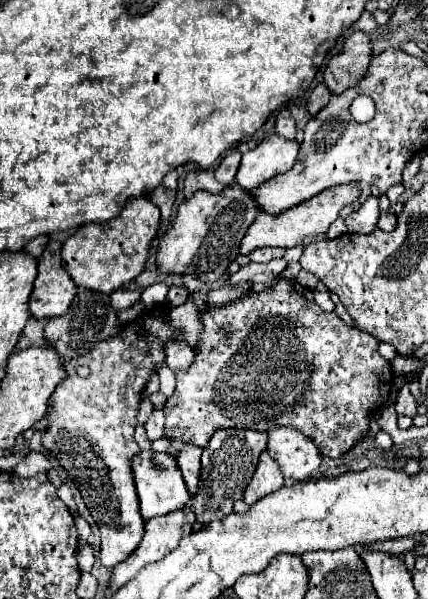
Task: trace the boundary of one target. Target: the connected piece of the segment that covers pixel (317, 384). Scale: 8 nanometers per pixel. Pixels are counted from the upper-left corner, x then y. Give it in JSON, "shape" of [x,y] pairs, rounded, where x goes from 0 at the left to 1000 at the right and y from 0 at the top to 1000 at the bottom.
{"shape":[[[647,466],[633,479],[624,479],[619,486],[610,489],[596,489],[596,492],[572,492],[554,503],[544,503],[540,509],[530,513],[502,513],[502,516],[484,516],[474,519],[470,526],[470,536],[474,536],[474,559],[470,559],[470,569],[465,569],[465,579],[460,579],[460,593],[456,593],[456,603],[446,609],[442,619],[423,619],[414,623],[414,649],[409,656],[390,666],[386,673],[386,696],[390,696],[390,706],[386,706],[386,726],[404,733],[404,743],[390,750],[390,756],[400,760],[414,760],[418,750],[437,740],[437,736],[451,736],[456,743],[465,746],[479,746],[498,726],[502,716],[512,713],[554,713],[554,716],[596,716],[596,720],[629,720],[638,713],[657,713],[657,710],[675,710],[675,713],[689,713],[699,716],[708,726],[717,726],[736,743],[741,750],[750,753],[750,760],[764,760],[773,766],[787,766],[792,760],[801,760],[811,750],[820,750],[857,720],[862,720],[862,693],[871,686],[881,686],[895,673],[904,673],[909,659],[914,659],[914,643],[918,643],[918,619],[914,619],[914,609],[904,599],[895,599],[886,593],[886,573],[876,569],[871,559],[862,556],[848,556],[829,546],[815,546],[806,543],[792,526],[783,523],[759,523],[731,499],[731,489],[713,479],[703,479],[699,486],[699,472],[689,466]]]}

